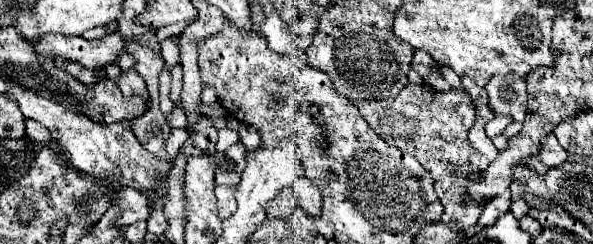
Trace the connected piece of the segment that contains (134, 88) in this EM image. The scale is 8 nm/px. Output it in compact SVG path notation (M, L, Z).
M134 68L122 72L122 76L118 80L118 86L120 86L120 90L124 90L126 96L130 96L130 94L142 94L142 96L148 94L144 80L140 78L140 74L136 74Z

